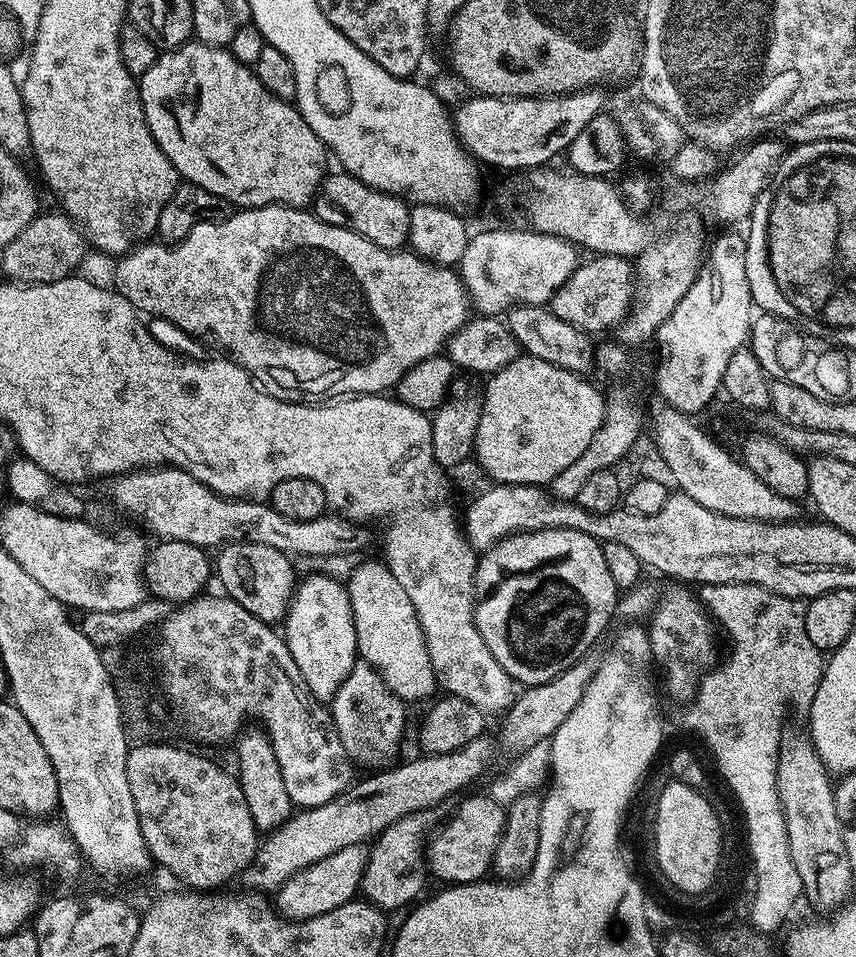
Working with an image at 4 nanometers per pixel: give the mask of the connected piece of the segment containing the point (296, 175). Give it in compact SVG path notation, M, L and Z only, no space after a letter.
M189 42L174 52L160 52L154 66L150 66L150 70L146 70L146 74L139 77L138 83L142 110L146 114L146 126L150 126L150 134L154 138L154 142L158 142L162 154L166 154L166 158L170 158L177 174L187 183L202 186L202 190L210 190L210 194L218 194L218 198L226 198L240 210L261 208L267 204L285 204L287 208L307 209L315 201L316 191L320 188L326 175L324 167L327 166L328 160L330 161L328 149L320 141L318 134L314 134L314 130L310 130L306 118L302 118L295 103L272 96L270 90L266 90L266 86L262 86L262 82L258 82L255 71L249 65L238 63L227 47L211 48L209 44Z

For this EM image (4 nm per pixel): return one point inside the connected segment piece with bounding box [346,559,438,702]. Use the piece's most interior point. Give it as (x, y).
(389, 638)

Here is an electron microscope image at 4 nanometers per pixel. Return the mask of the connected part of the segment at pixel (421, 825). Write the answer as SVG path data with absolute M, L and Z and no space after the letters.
M428 812L410 814L394 822L394 826L386 826L386 830L371 841L368 864L364 867L359 889L367 903L374 904L381 910L389 910L388 908L400 908L403 904L411 905L417 899L415 896L424 888L425 872L422 867L420 835L428 828L428 818Z

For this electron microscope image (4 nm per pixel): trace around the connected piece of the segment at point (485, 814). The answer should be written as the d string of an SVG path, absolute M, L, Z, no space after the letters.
M488 794L483 796L465 795L460 805L456 808L456 813L448 820L448 825L437 834L432 840L432 845L426 848L426 864L440 880L445 880L445 885L473 884L476 880L483 880L489 875L492 868L492 859L496 853L496 847L500 841L500 835L504 829L505 805L492 800Z

